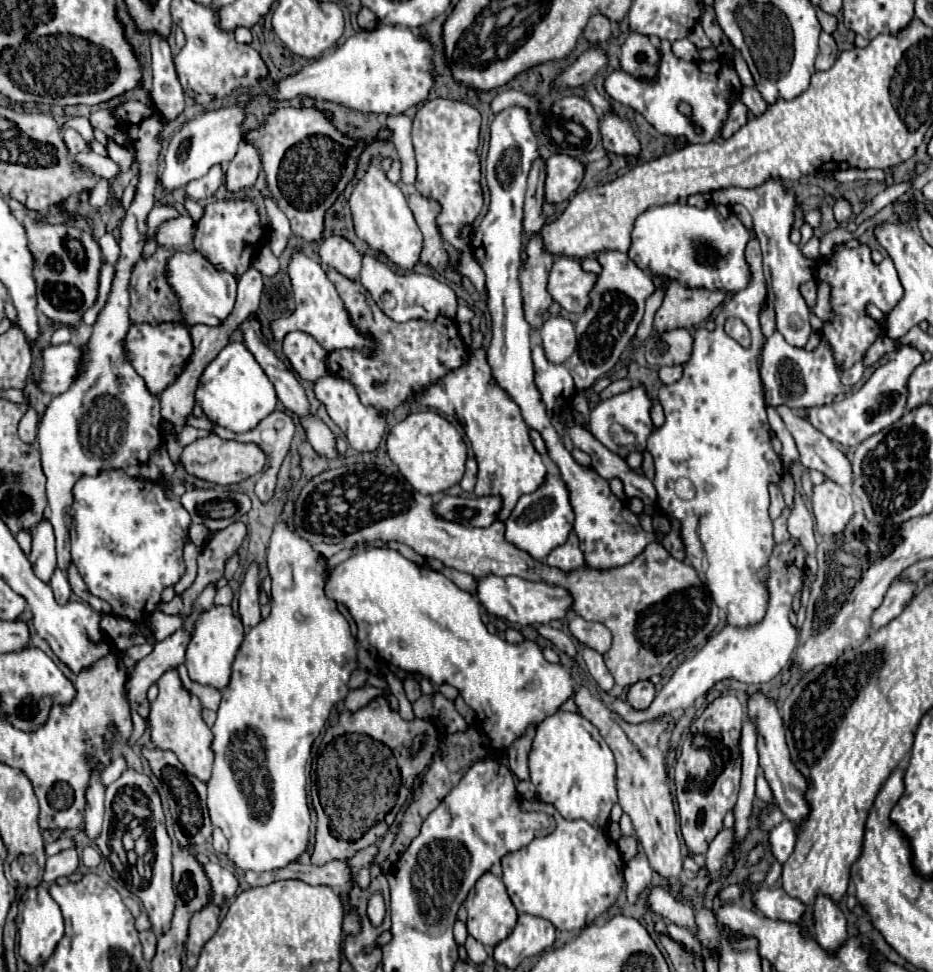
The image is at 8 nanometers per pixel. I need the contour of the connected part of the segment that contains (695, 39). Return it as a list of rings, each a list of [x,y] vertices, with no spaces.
[[[695,24],[693,26],[693,30],[691,30],[691,34],[687,36],[697,48],[709,48],[711,46],[711,40],[705,36],[705,32],[703,32],[703,28],[699,26],[699,24]]]

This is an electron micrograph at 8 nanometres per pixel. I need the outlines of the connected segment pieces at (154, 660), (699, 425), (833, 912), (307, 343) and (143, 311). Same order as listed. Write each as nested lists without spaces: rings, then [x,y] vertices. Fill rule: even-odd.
[[[177,630],[167,640],[155,644],[155,650],[135,666],[131,680],[125,684],[129,702],[137,708],[137,712],[145,720],[149,714],[149,700],[145,696],[147,688],[151,684],[155,684],[167,670],[173,670],[185,662],[185,652],[187,652],[189,640],[191,640],[189,632]]]
[[[753,236],[747,244],[747,262],[751,266],[751,284],[747,290],[733,294],[721,308],[715,318],[715,330],[707,332],[697,328],[693,334],[693,354],[685,364],[683,378],[675,384],[659,388],[659,402],[665,410],[665,424],[655,428],[647,438],[647,450],[655,460],[655,478],[653,486],[657,490],[657,504],[669,516],[681,522],[681,538],[685,546],[685,560],[697,570],[699,578],[705,582],[713,600],[719,608],[727,612],[727,622],[733,626],[749,626],[761,622],[767,610],[767,590],[763,578],[767,574],[767,558],[775,546],[771,534],[769,510],[769,484],[777,484],[783,474],[781,458],[771,448],[771,428],[767,422],[763,390],[759,380],[757,356],[765,346],[765,336],[759,326],[759,314],[767,298],[763,266],[761,266],[761,248],[759,240]],[[729,316],[741,318],[751,336],[753,344],[745,350],[733,338],[723,332],[723,322]],[[679,478],[689,478],[695,484],[695,498],[681,500],[675,494],[675,482]]]
[[[825,896],[815,902],[815,940],[829,954],[837,952],[847,942],[847,920],[839,906]]]
[[[289,332],[283,340],[283,352],[291,362],[291,368],[303,380],[319,380],[327,374],[327,350],[305,332]]]
[[[159,246],[155,254],[147,258],[139,258],[135,266],[131,268],[131,280],[129,280],[129,296],[131,296],[131,306],[129,306],[129,320],[131,324],[147,322],[151,326],[163,324],[163,322],[181,322],[187,324],[183,318],[183,310],[179,310],[179,298],[175,298],[175,290],[167,286],[167,258],[175,254],[177,248],[165,248]]]

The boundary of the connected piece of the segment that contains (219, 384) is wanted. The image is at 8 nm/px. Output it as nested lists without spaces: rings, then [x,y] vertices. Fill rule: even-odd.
[[[241,342],[227,344],[217,358],[205,368],[199,388],[195,392],[197,404],[203,408],[205,416],[235,434],[243,434],[247,430],[253,430],[267,414],[275,412],[277,408],[277,396],[275,388],[261,370],[261,366],[255,362],[251,352]]]

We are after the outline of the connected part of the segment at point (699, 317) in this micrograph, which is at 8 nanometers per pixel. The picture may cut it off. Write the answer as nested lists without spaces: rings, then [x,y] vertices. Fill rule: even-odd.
[[[671,282],[669,290],[665,292],[665,300],[655,314],[655,326],[659,332],[693,328],[705,322],[711,312],[723,304],[723,300],[723,292],[711,292],[705,288],[691,290],[679,286],[677,282]]]

